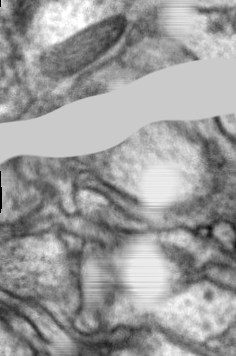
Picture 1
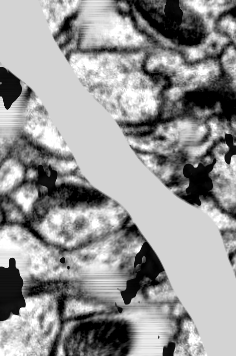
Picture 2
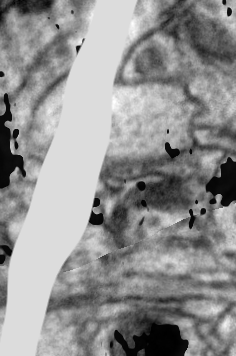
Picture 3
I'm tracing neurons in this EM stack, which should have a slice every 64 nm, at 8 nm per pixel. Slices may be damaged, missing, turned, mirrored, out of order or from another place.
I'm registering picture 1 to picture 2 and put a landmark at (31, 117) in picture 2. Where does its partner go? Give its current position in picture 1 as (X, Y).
(213, 185)

